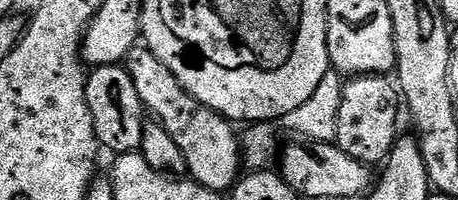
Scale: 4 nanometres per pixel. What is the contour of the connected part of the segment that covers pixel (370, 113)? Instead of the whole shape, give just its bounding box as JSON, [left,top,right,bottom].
[335,74,400,166]

